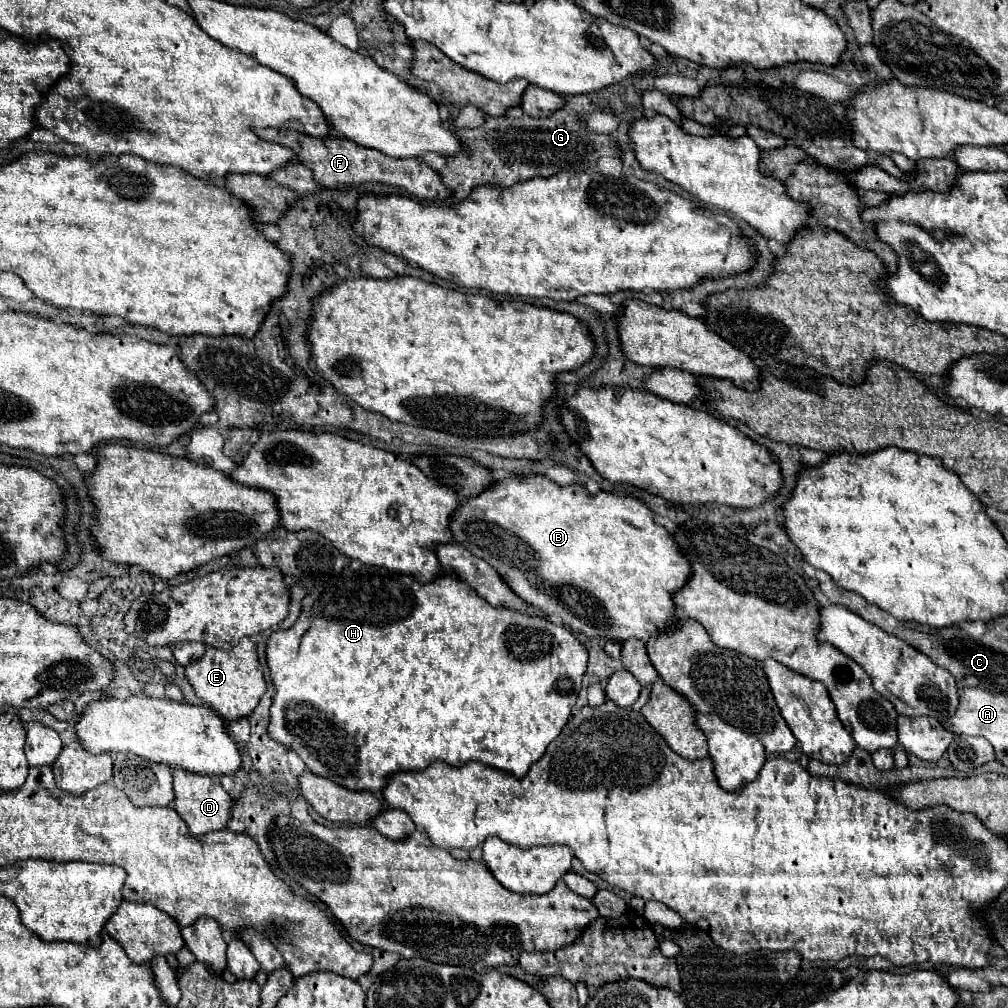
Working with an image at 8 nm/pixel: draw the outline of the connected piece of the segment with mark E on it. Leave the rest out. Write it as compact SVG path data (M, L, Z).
M242 639L230 651L208 647L200 661L192 661L190 665L186 665L186 679L194 687L196 695L228 721L248 717L258 705L260 697L266 693L266 681L262 665L258 661L258 651L250 639Z

